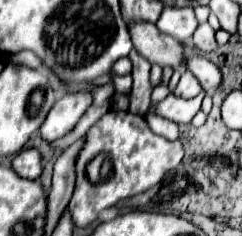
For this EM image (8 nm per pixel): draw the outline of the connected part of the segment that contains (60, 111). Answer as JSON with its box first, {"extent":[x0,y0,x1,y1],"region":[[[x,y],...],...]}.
{"extent":[38,92,92,142],"region":[[[76,92],[76,94],[60,96],[38,130],[40,138],[46,142],[54,142],[54,140],[62,138],[64,134],[68,134],[90,104],[92,104],[90,94]]]}

